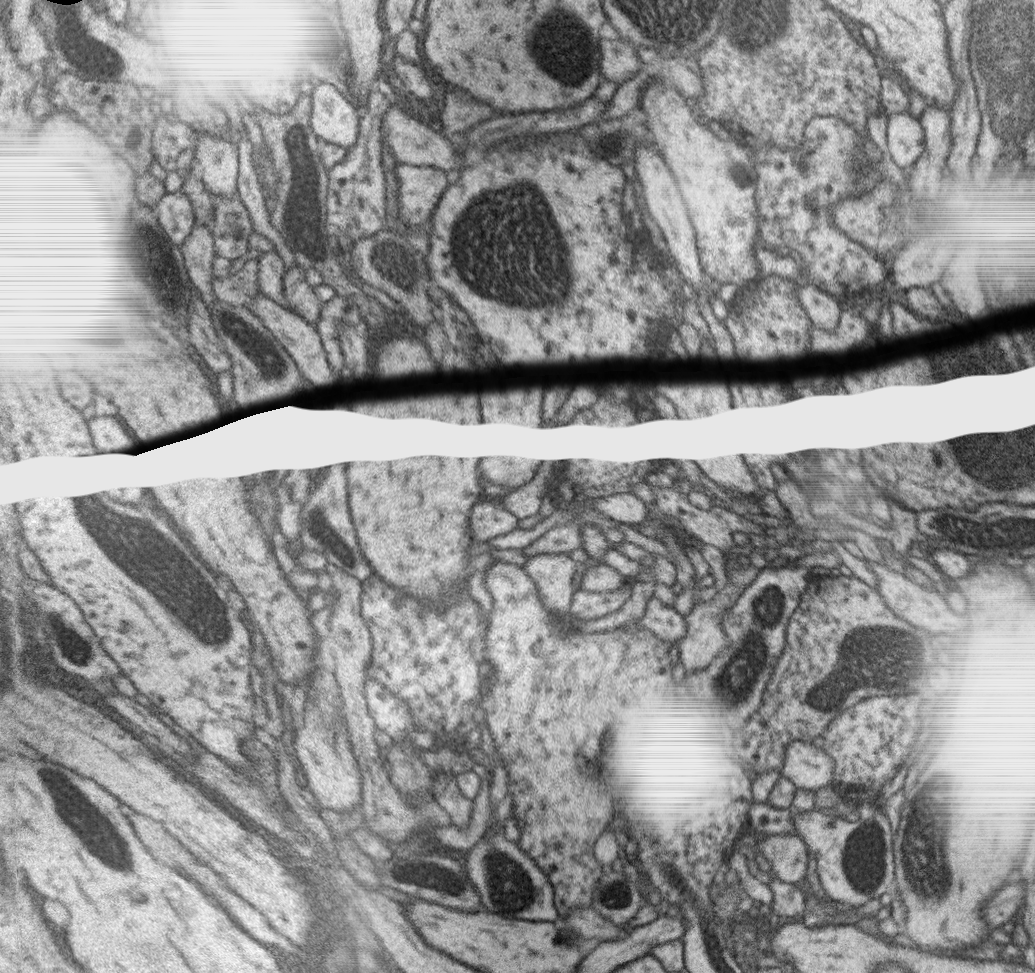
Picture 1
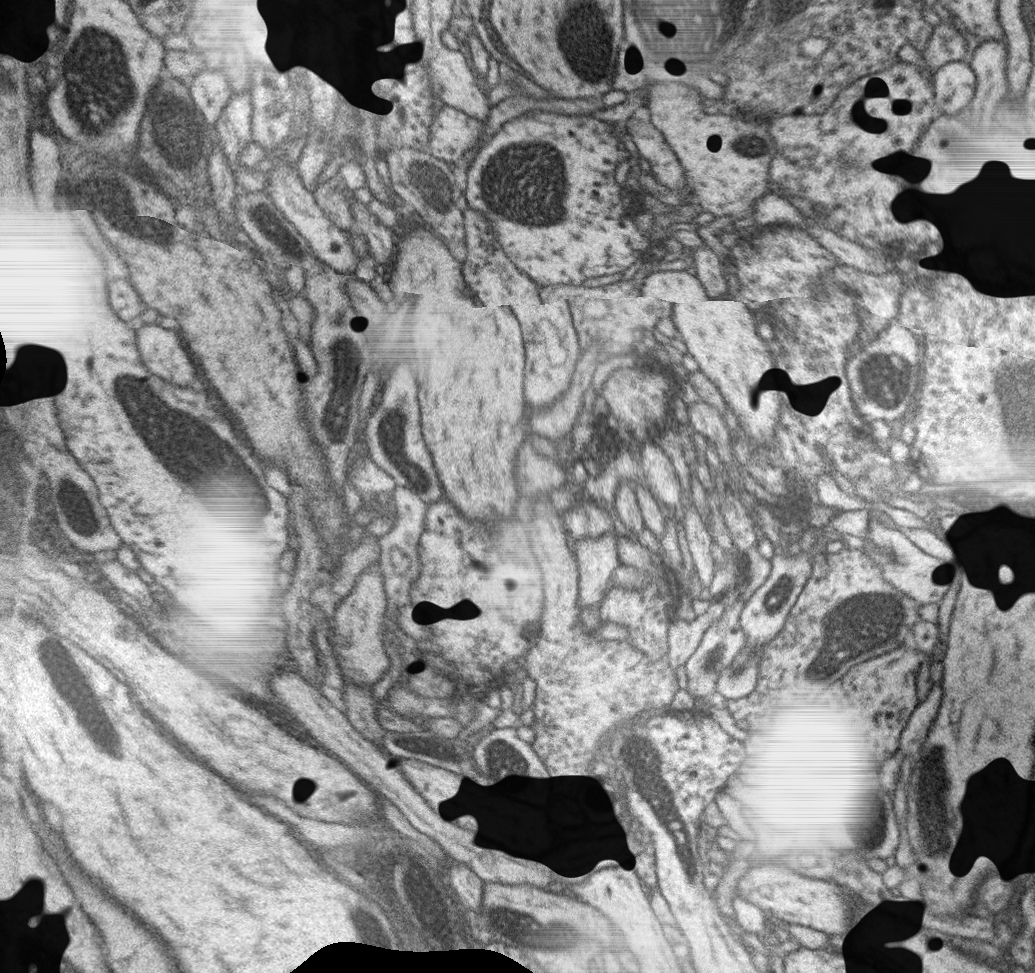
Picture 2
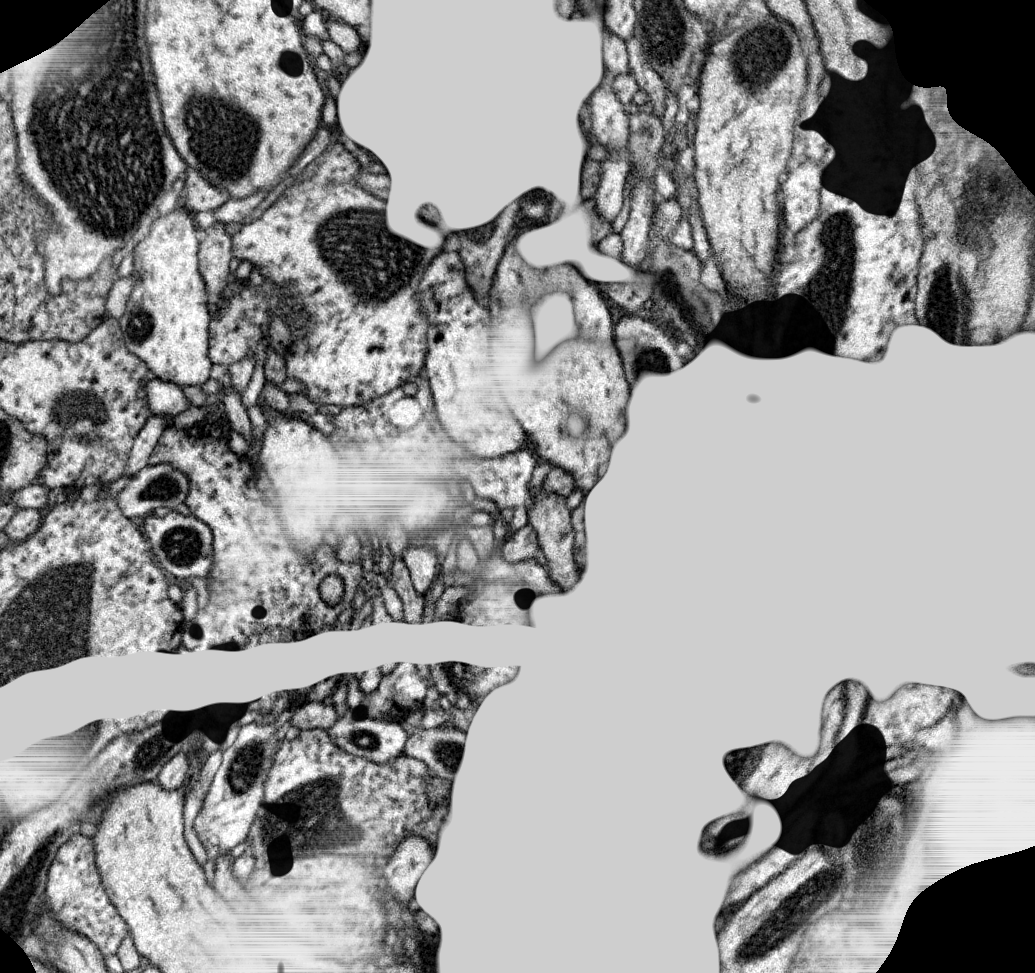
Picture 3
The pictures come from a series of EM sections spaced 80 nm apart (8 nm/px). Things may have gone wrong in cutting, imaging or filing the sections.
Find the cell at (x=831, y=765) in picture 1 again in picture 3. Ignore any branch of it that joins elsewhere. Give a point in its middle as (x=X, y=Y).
(x=413, y=861)

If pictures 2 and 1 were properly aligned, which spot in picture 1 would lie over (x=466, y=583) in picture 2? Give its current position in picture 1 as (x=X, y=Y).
(x=412, y=644)

